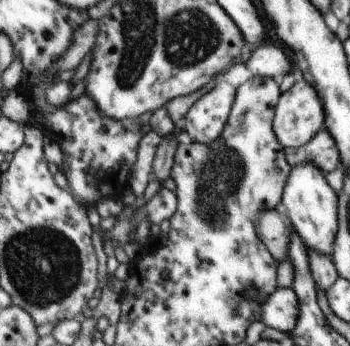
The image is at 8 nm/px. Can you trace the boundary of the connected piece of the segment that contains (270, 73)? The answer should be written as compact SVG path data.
M261 45L251 49L243 65L253 76L276 77L290 72L291 62L283 54L283 51L271 45Z

